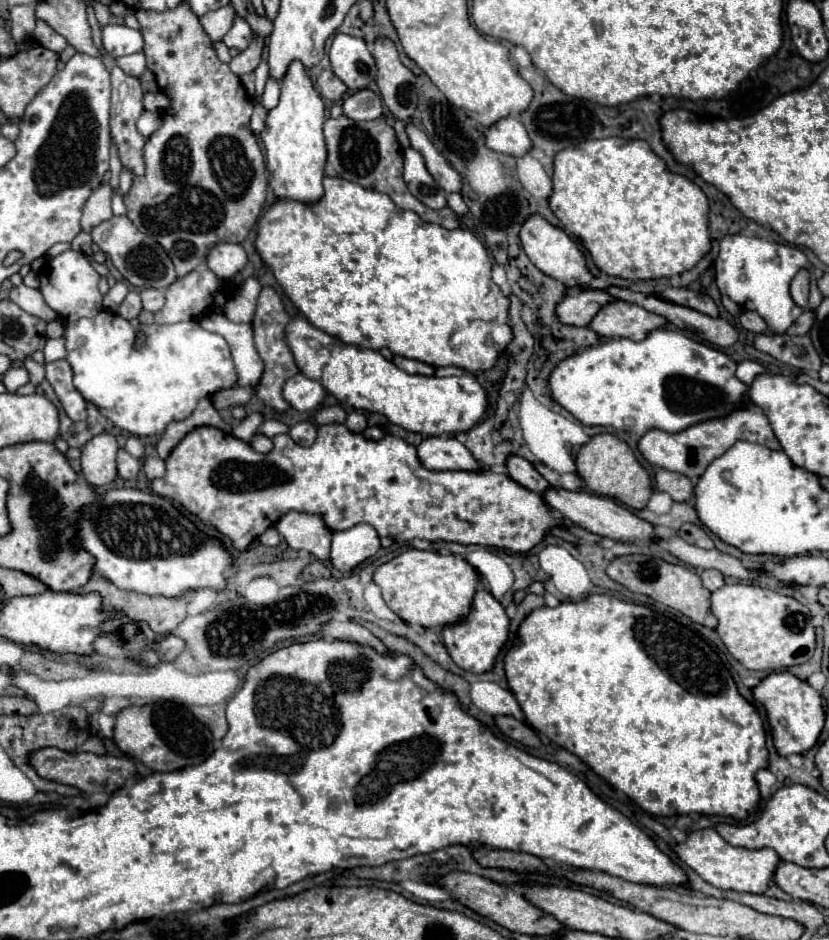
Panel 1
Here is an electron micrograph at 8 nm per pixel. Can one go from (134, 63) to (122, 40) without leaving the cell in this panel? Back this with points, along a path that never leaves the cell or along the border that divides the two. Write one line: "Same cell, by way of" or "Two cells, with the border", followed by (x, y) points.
Two cells, with the border (114, 61), (117, 58), (120, 58), (121, 56), (142, 52)

